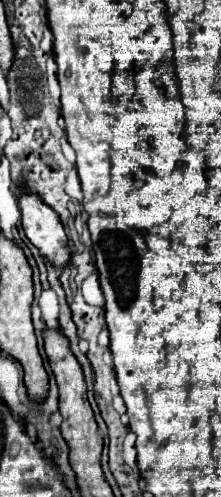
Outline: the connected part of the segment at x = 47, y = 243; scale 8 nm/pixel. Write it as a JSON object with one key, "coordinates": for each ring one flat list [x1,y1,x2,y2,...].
{"coordinates":[[22,194,20,210,26,238,54,268,66,268,72,250,68,246,68,236,58,220,58,214,48,208,36,194]]}

